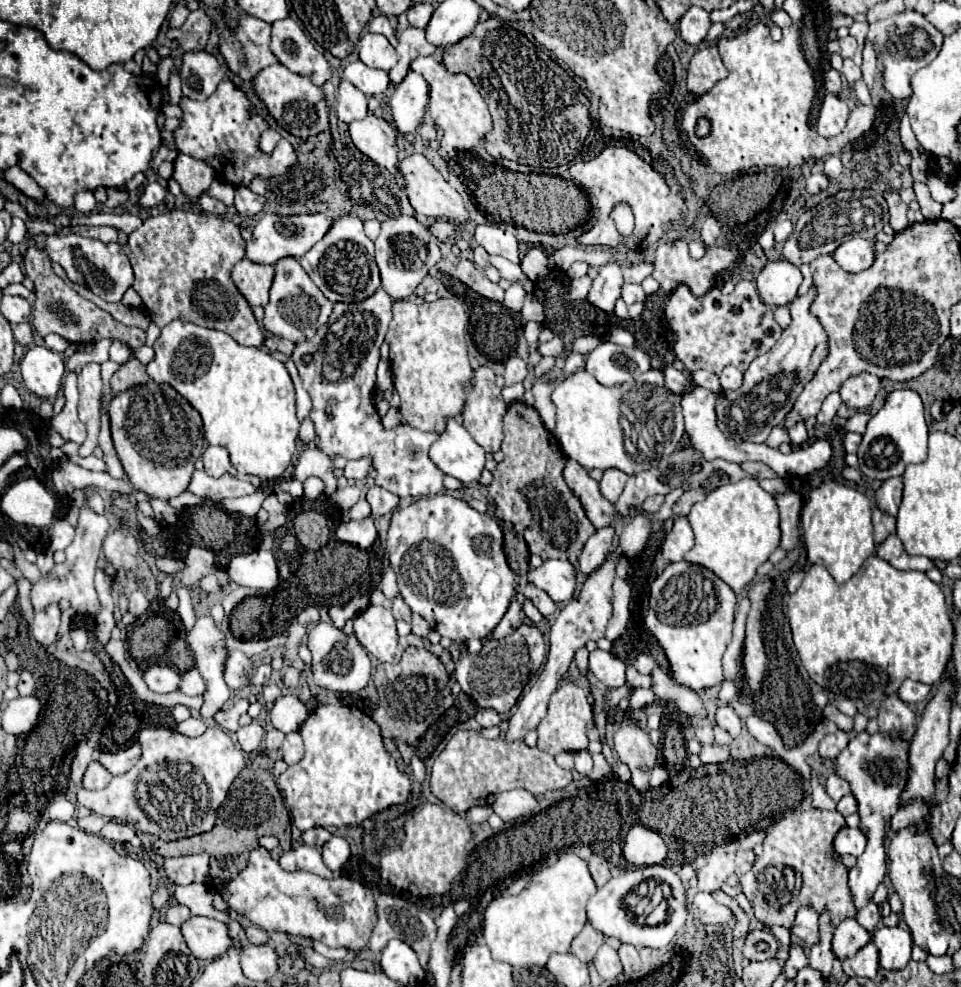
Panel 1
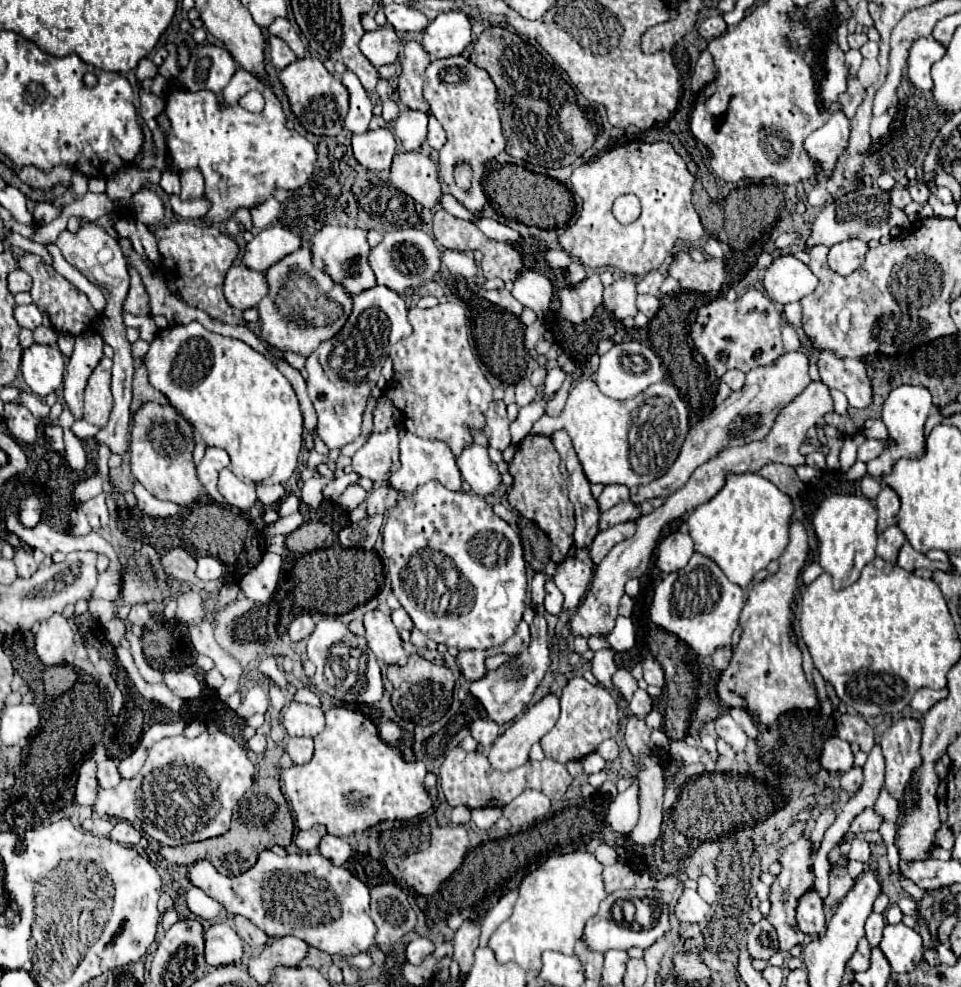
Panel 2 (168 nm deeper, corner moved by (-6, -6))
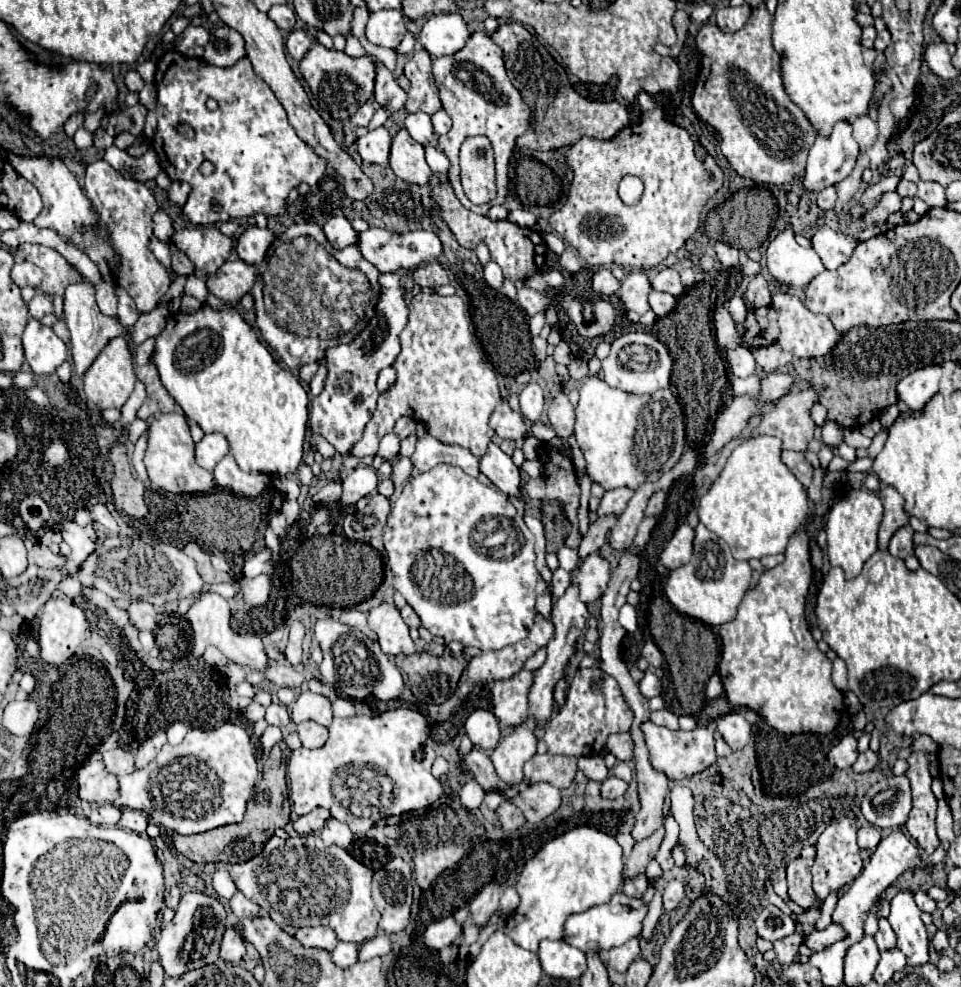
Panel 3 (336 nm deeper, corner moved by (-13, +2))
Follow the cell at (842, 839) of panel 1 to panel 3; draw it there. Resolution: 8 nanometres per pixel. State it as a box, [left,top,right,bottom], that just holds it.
[857,825,881,851]

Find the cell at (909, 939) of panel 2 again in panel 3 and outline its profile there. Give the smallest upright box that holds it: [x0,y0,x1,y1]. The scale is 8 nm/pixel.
[887,891,929,965]

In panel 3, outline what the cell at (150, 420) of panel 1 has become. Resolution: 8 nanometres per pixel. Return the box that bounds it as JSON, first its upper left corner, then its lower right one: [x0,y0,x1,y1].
[145,413,213,493]

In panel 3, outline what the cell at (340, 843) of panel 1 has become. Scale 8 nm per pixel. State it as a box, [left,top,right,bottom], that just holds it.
[321,817,353,849]

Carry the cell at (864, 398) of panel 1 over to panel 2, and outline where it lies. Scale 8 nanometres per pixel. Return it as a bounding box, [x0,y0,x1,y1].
[814,347,872,409]

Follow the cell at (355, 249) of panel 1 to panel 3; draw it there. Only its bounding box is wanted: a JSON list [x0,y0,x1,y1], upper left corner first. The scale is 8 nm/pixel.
[323,215,359,249]

